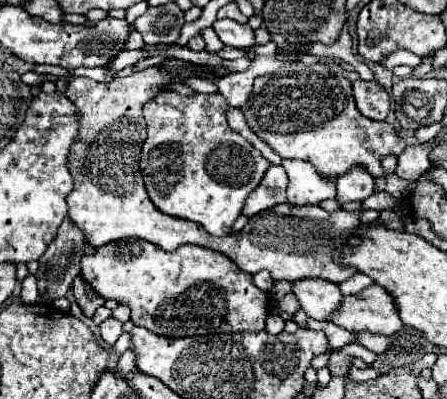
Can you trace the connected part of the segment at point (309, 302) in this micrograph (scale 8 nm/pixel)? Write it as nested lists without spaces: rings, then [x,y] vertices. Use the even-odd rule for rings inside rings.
[[[300,279],[292,285],[300,307],[310,319],[328,321],[332,311],[338,311],[338,307],[342,305],[342,293],[336,283],[324,279]]]

